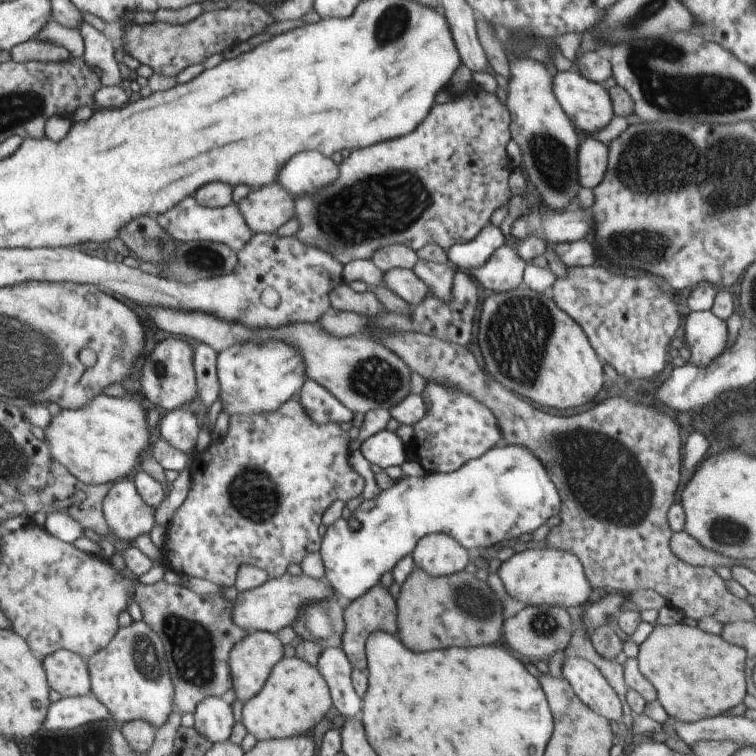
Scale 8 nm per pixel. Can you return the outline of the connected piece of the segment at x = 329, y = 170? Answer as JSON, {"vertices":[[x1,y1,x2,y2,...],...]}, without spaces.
{"vertices":[[300,152,279,174,280,183,293,197,313,195,339,177,339,166,320,152]]}

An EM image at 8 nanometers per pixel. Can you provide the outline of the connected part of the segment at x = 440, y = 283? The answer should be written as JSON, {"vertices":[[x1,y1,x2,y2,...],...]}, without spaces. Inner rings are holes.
{"vertices":[[419,258,412,270,427,285,430,293,434,293,443,301,451,299,451,284,457,269,450,263,438,264]]}

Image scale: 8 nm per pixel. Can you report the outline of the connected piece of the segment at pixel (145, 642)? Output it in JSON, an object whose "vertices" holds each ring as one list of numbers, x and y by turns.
{"vertices":[[143,620,119,628,108,646,93,654,86,663,91,692,106,706,114,719,123,724,140,719,156,730,168,720,172,713,175,688,161,638]]}

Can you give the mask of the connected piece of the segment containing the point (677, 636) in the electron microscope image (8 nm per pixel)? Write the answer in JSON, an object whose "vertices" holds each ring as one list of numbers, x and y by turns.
{"vertices":[[659,621,652,633,639,645,637,663,644,678,654,686,658,702,669,717,675,720,695,723,702,719,720,716,738,704,742,704,747,694,745,662,747,652,744,648,724,640,718,635,708,634,695,626,674,622,666,625]]}

